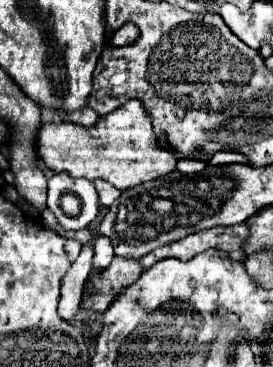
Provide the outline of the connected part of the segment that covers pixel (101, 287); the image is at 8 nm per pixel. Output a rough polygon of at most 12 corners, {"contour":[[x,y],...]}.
{"contour":[[114,257],[88,279],[82,307],[104,313],[140,277],[138,259]]}

